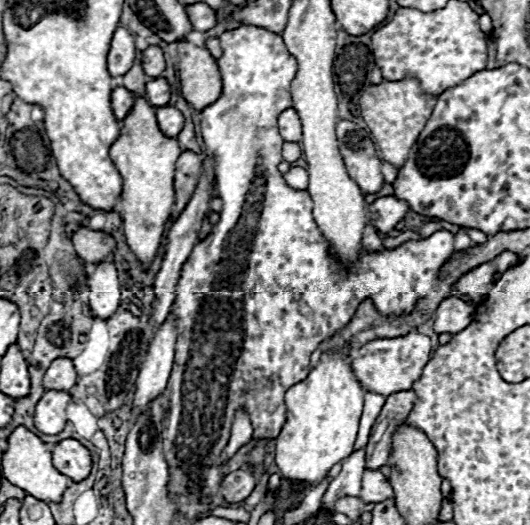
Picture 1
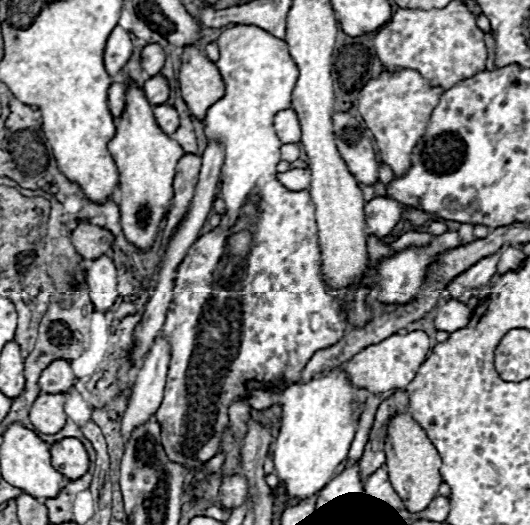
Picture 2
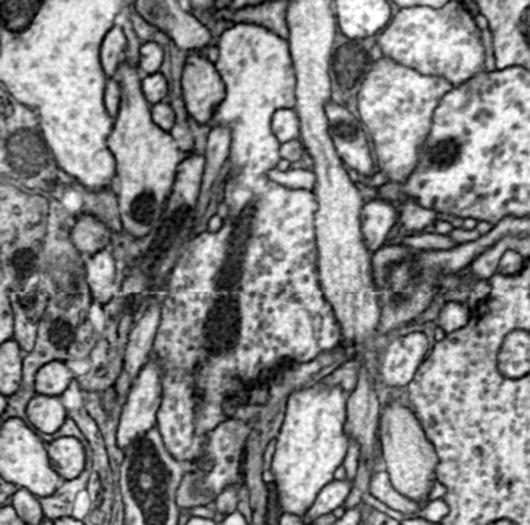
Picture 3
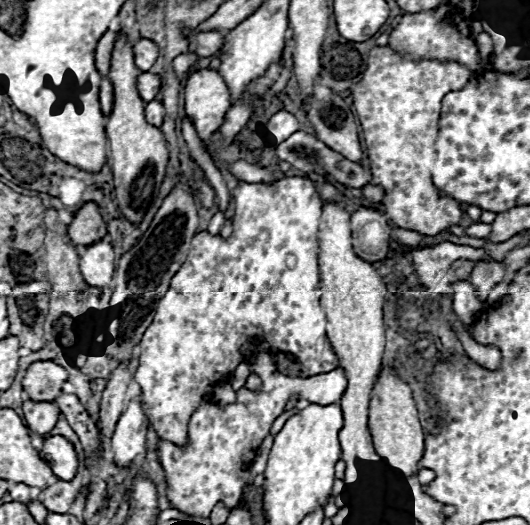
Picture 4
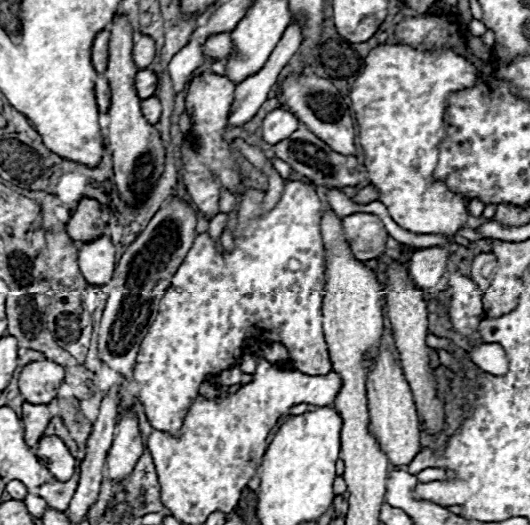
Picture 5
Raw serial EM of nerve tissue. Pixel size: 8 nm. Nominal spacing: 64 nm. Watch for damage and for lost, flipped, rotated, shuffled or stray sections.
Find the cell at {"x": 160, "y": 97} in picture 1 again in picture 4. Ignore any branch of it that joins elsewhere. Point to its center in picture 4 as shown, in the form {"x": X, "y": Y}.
{"x": 149, "y": 84}

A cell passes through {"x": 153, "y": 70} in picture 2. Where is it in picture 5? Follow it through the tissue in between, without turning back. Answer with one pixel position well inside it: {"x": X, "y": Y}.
{"x": 144, "y": 51}

